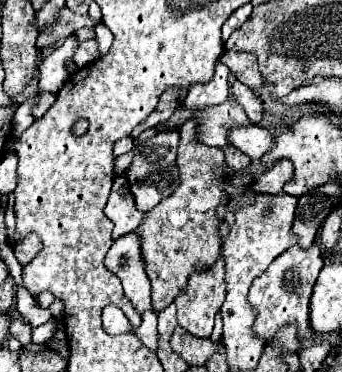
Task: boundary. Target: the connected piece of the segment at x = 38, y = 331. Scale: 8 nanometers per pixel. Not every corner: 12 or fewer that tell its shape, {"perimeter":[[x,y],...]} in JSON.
{"perimeter":[[56,319],[33,329],[33,343],[49,343],[53,329],[62,328]]}

